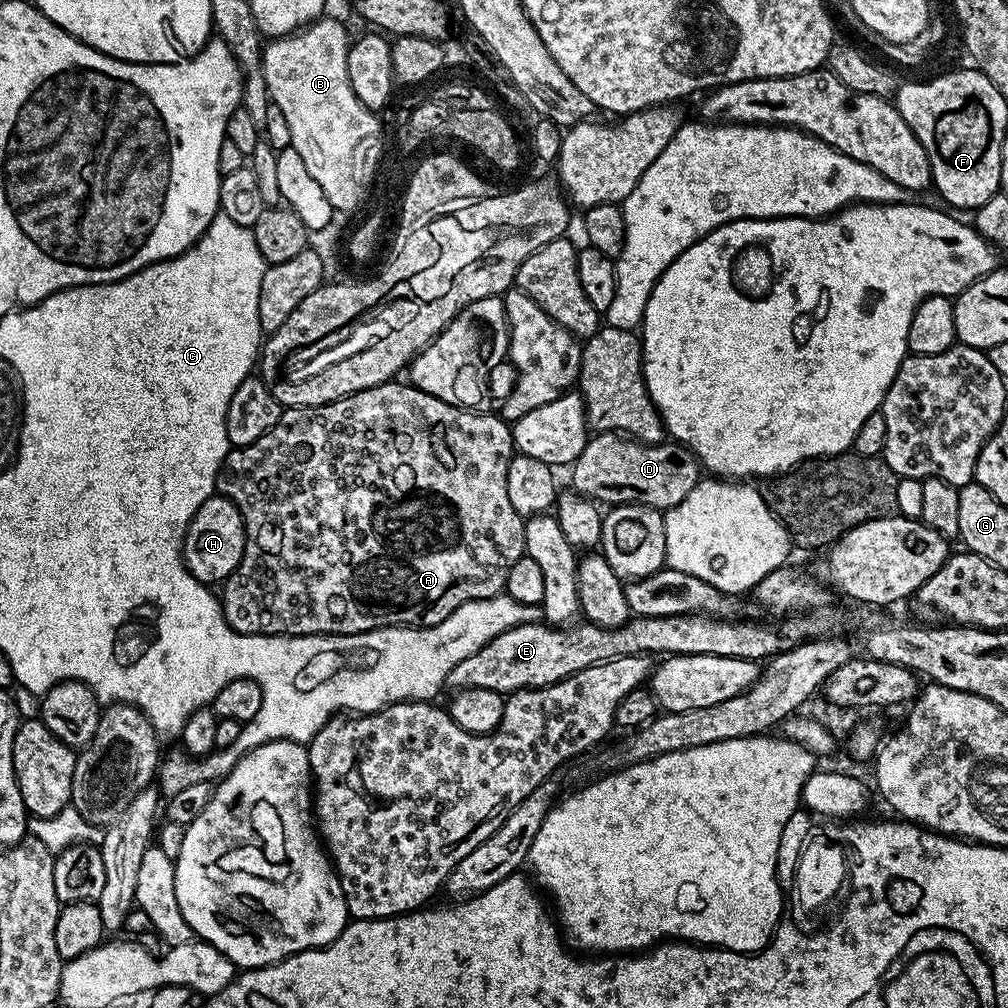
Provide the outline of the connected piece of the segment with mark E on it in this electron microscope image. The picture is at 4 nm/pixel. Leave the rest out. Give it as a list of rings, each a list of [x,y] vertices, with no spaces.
[[[632,616],[620,628],[603,628],[597,624],[589,622],[580,622],[575,626],[553,626],[547,622],[538,624],[519,624],[510,630],[506,630],[502,634],[498,634],[490,642],[486,642],[486,646],[479,648],[474,654],[470,654],[470,658],[462,658],[462,662],[458,662],[458,666],[454,666],[454,670],[450,670],[446,684],[452,690],[461,688],[481,688],[482,690],[494,690],[501,694],[511,694],[522,690],[523,688],[541,688],[542,686],[550,686],[554,682],[558,682],[562,678],[566,678],[570,674],[574,674],[578,670],[586,670],[595,664],[601,664],[604,660],[617,660],[619,656],[642,656],[645,654],[657,654],[656,652],[664,652],[665,657],[669,656],[721,656],[722,658],[738,658],[739,660],[754,660],[757,662],[767,661],[776,655],[785,647],[786,641],[779,636],[772,628],[767,628],[764,624],[735,624],[737,621],[732,618],[717,618],[715,616],[667,616],[666,618],[650,618],[649,616]]]

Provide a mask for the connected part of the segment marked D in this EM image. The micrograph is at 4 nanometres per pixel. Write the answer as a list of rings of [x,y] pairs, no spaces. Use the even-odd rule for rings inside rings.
[[[598,432],[588,439],[582,454],[578,454],[578,458],[571,464],[570,472],[573,484],[571,487],[579,495],[591,498],[601,505],[645,504],[651,508],[667,510],[678,506],[678,502],[682,502],[682,498],[686,498],[690,490],[694,490],[694,486],[702,478],[702,465],[695,454],[682,444],[641,444],[639,440],[619,432]]]

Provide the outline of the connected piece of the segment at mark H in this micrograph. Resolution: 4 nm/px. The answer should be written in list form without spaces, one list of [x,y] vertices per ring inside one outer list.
[[[214,494],[198,506],[194,518],[190,518],[188,529],[184,535],[184,565],[198,578],[198,582],[210,585],[224,583],[230,574],[242,562],[242,554],[246,546],[244,519],[228,496]]]

